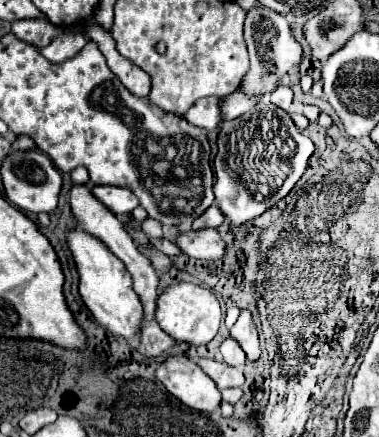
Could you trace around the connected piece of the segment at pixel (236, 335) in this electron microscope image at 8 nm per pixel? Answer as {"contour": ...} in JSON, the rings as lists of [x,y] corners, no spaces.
{"contour":[[[242,310],[238,322],[230,328],[230,336],[234,340],[238,340],[238,344],[242,346],[242,350],[246,352],[248,360],[256,360],[260,358],[260,344],[258,344],[258,330],[256,324],[252,320],[250,310]]]}

